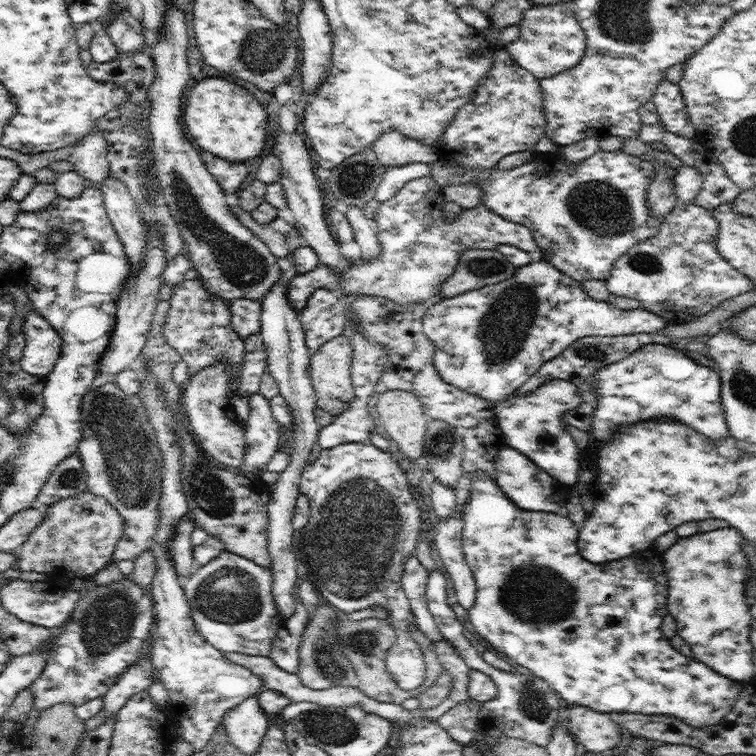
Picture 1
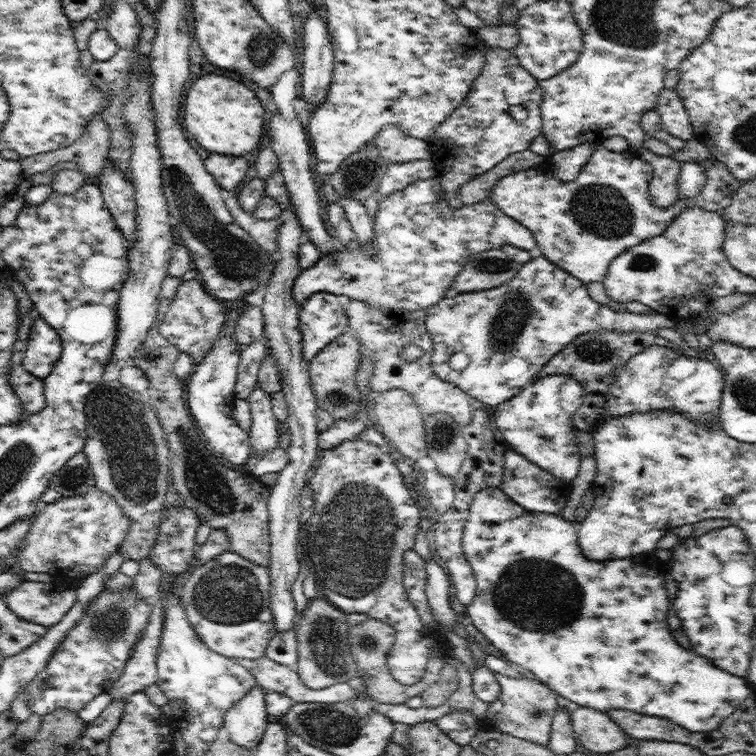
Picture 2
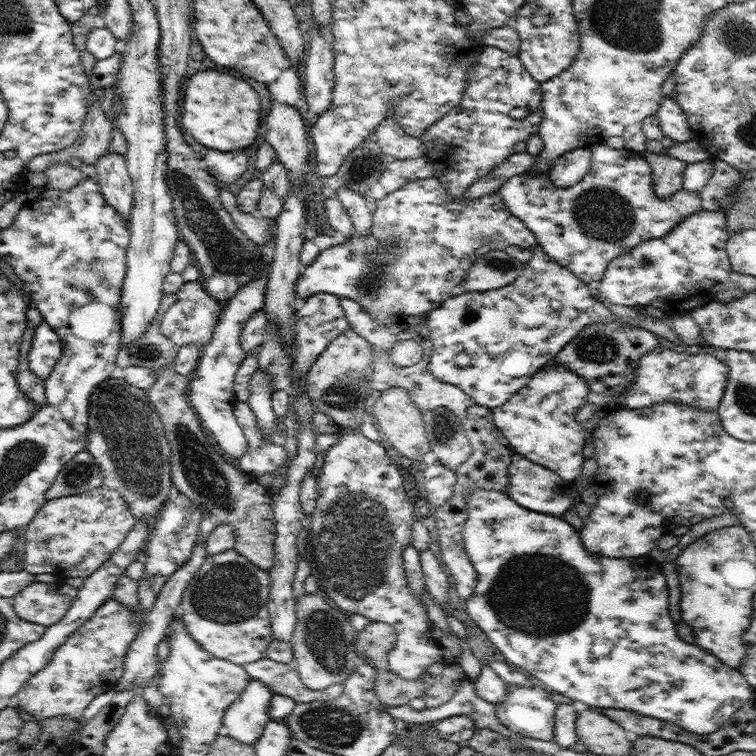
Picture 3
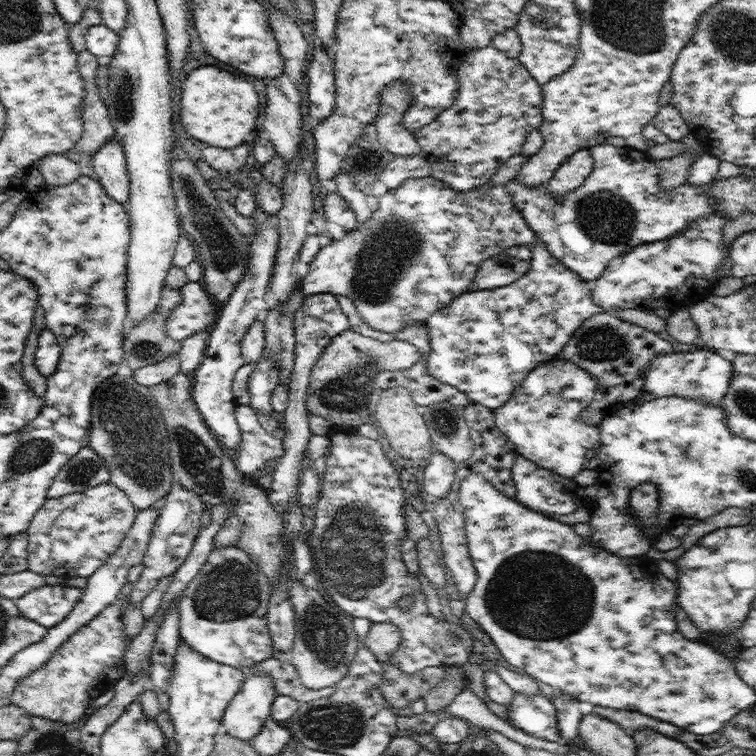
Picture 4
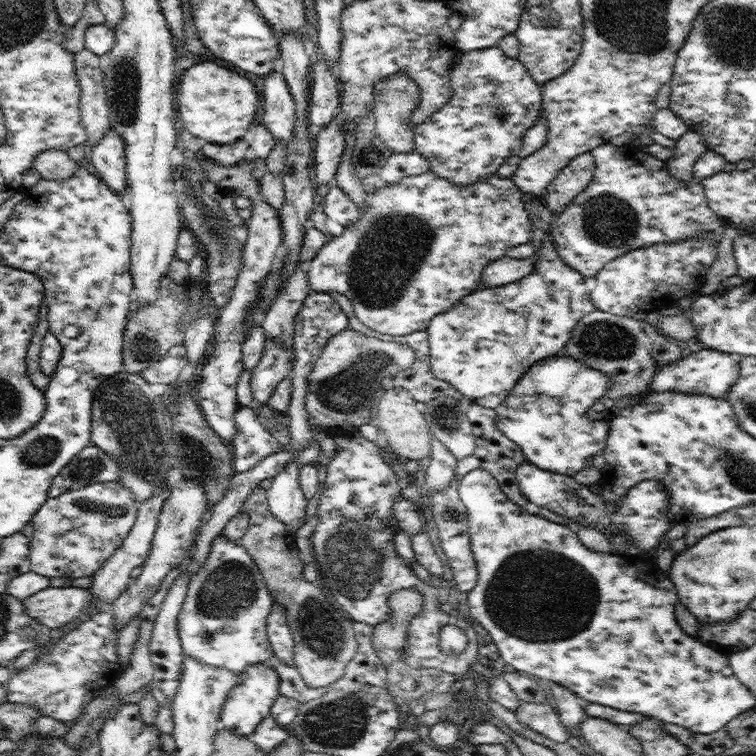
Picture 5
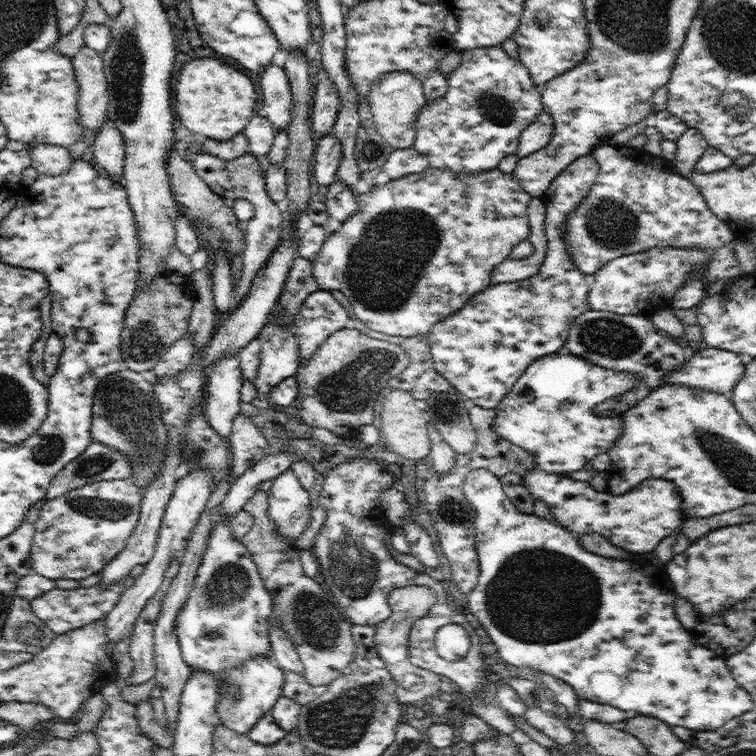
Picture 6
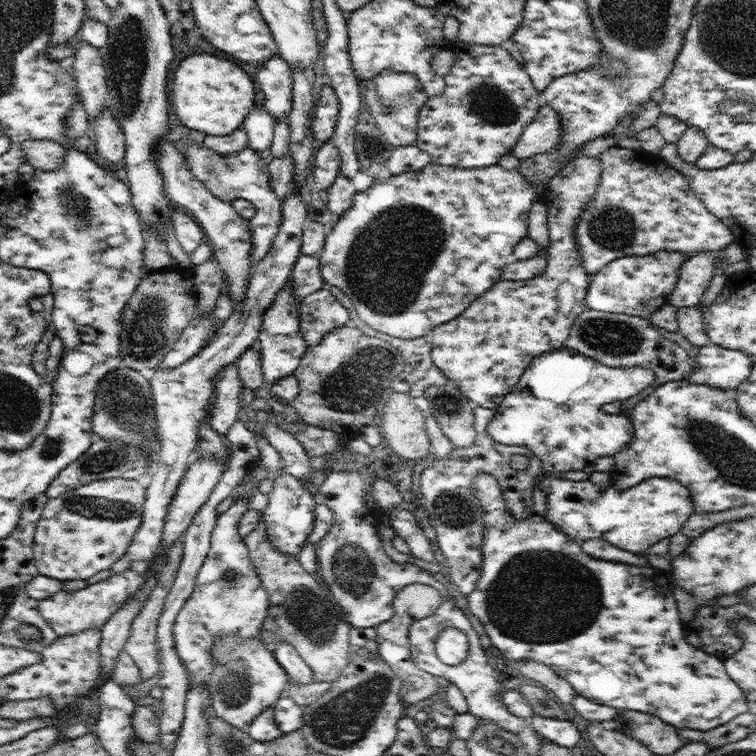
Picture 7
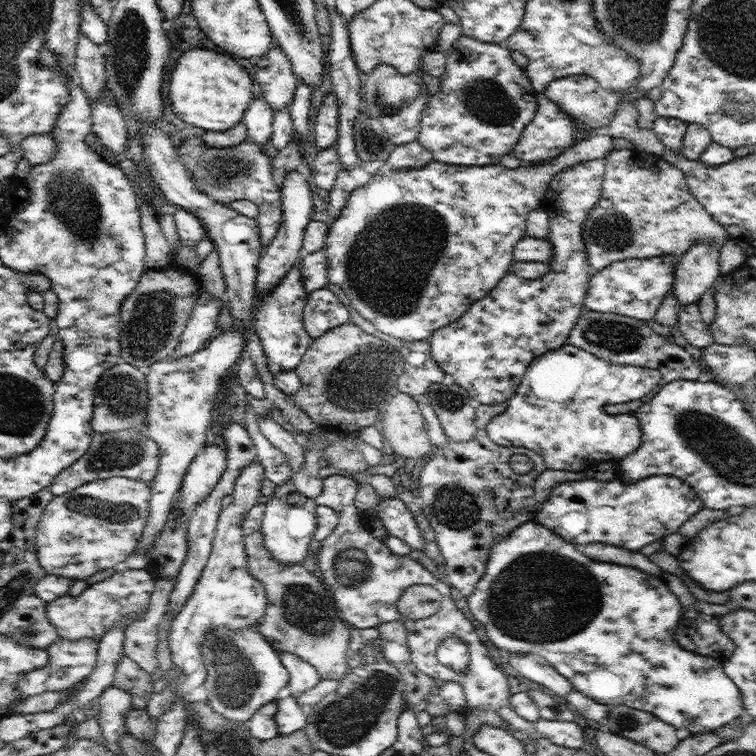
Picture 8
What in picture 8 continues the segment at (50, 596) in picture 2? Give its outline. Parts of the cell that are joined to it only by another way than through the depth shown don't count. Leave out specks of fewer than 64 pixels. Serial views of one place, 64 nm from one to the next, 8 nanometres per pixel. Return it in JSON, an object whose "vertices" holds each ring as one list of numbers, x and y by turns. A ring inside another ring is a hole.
{"vertices":[[126,567,118,568,110,578,89,585,80,596,64,594,54,602,46,604,46,616,50,624,56,628,59,637,65,639,96,639,100,641,104,631,108,631,114,623,124,623,124,627,144,615,149,606,149,599,155,590,156,580,148,568,144,570,130,570]]}

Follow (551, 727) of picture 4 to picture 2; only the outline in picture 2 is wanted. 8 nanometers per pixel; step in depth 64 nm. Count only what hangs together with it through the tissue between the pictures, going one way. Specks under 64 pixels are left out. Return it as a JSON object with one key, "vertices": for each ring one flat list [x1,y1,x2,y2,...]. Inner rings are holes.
{"vertices":[[495,674,500,682,502,692,500,697,488,705,486,716,479,721,483,730,498,730,511,734,516,738,531,740,536,744,547,745,551,739,551,726,554,715,560,709,556,703,557,694,548,685,534,678,512,678,504,674]]}

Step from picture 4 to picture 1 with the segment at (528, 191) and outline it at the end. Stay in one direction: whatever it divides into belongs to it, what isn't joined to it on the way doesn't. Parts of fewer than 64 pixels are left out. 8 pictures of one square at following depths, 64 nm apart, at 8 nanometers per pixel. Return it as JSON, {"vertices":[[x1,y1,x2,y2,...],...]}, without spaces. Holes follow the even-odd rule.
{"vertices":[[598,149,592,156,572,163,558,152,538,152,524,162,522,166,510,170,466,169,450,161,438,160,432,163,430,176,440,188,456,184,477,185,482,190,483,206,504,216,506,220,526,226,538,243,542,259,577,280,606,280,612,272,612,266,620,256,626,254,636,243,642,242,660,231,664,218,652,218,648,214,647,191,654,180,653,162,632,156,621,149,603,151]]}

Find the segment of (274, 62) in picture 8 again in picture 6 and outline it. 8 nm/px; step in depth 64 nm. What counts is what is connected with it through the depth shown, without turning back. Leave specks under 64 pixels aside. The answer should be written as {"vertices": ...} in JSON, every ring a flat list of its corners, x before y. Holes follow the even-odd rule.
{"vertices":[[271,63,261,74,260,87,264,96,262,116,272,124,276,133,287,132,292,121,293,100,283,67]]}

